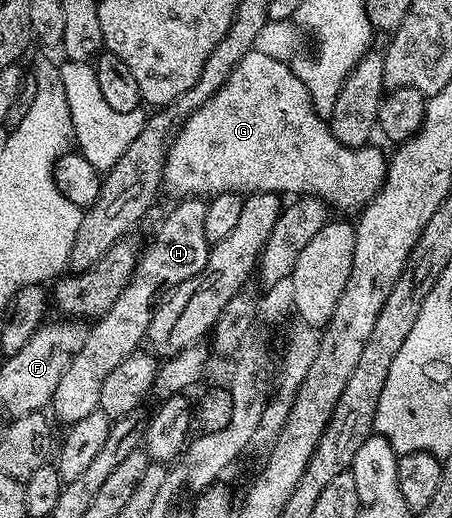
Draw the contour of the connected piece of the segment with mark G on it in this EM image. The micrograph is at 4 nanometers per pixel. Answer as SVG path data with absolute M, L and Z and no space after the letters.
M262 48L250 50L248 56L244 56L244 60L240 60L240 64L236 64L232 76L228 76L228 80L220 88L220 92L216 92L216 96L212 96L212 100L208 100L200 108L196 108L196 112L192 112L192 116L188 116L186 123L178 129L178 133L171 141L166 153L166 163L162 172L165 189L167 191L170 189L172 193L178 194L174 196L213 196L224 192L232 192L243 196L256 193L275 193L279 196L286 194L290 194L289 196L317 196L333 209L334 206L338 210L354 210L353 212L360 212L364 209L376 196L376 192L380 192L382 182L386 179L387 155L385 153L382 155L374 147L374 144L367 144L357 148L340 144L336 140L336 136L332 136L327 119L320 117L316 112L311 87L307 83L305 86L294 74L297 73L292 67L287 62L276 60L273 53L267 52L265 54Z

